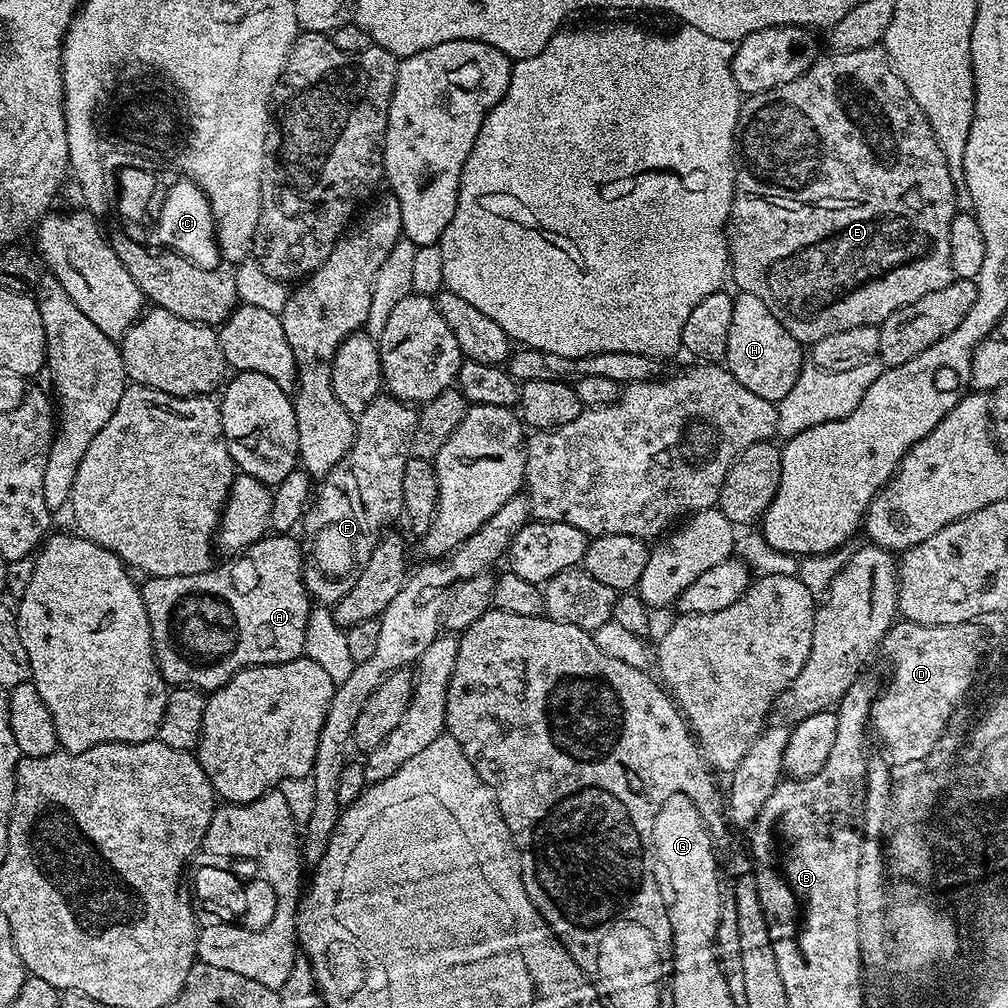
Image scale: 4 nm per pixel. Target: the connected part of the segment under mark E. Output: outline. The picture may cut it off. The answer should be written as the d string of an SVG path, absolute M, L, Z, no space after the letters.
M877 46L864 50L850 50L849 52L829 51L827 55L817 58L810 66L810 70L806 70L801 76L794 78L794 82L782 82L782 86L774 86L774 90L766 90L748 96L741 103L740 113L736 119L736 144L738 145L738 159L734 164L736 186L732 193L732 215L728 217L726 225L731 283L733 280L740 292L749 292L754 294L754 298L762 298L762 302L766 302L770 314L774 314L774 318L778 318L778 322L782 322L782 326L786 326L788 333L804 346L817 344L822 338L826 338L826 334L838 334L842 330L850 330L854 326L866 326L867 324L879 326L884 323L886 318L890 318L890 314L894 314L894 310L898 310L910 302L918 302L918 298L922 298L934 290L942 290L942 286L952 283L954 279L950 266L950 222L958 211L958 205L956 205L958 189L950 178L950 166L946 166L946 154L942 154L942 146L938 146L938 138L934 138L934 130L930 126L926 114L922 114L922 106L918 106L918 102L914 102L910 90L906 90L906 82L902 82L902 78L898 78L898 74L883 47Z

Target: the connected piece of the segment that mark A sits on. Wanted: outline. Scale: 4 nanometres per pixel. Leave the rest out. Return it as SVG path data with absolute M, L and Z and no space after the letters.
M268 534L258 543L251 544L243 554L232 558L229 564L217 563L207 572L199 572L193 576L154 576L145 579L145 584L139 585L140 597L146 606L146 618L150 622L152 649L156 652L156 665L160 667L165 684L199 688L205 693L211 694L226 682L230 682L230 678L244 668L254 668L257 664L285 664L291 660L299 660L304 656L304 639L306 638L306 622L310 611L310 597L308 588L304 584L302 544L299 539L295 540L294 537L295 535L292 534Z

